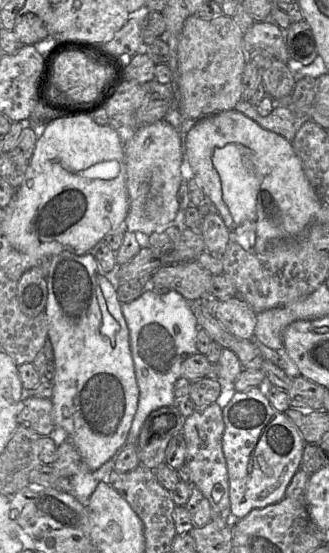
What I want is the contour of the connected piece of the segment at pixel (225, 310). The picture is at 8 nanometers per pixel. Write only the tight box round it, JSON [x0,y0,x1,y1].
[215,296,256,339]

